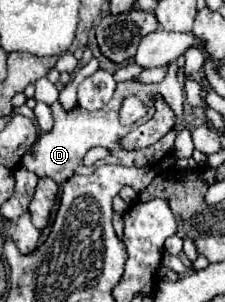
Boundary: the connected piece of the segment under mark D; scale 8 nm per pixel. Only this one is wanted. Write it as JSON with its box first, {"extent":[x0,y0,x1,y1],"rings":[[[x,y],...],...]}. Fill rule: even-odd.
{"extent":[21,62,185,184],"rings":[[[173,62],[171,66],[167,66],[167,76],[165,76],[163,82],[159,82],[159,84],[139,84],[139,82],[135,82],[135,80],[119,82],[119,84],[117,84],[117,90],[115,90],[115,94],[113,94],[113,98],[111,98],[111,102],[109,102],[105,108],[97,110],[97,112],[87,112],[87,110],[79,108],[79,106],[75,106],[73,110],[65,112],[59,102],[51,104],[53,118],[55,118],[55,126],[53,126],[51,132],[43,134],[41,140],[39,140],[37,144],[33,144],[33,148],[21,158],[21,166],[27,168],[27,170],[31,170],[31,172],[35,172],[39,178],[49,176],[49,178],[53,178],[57,184],[67,182],[67,180],[69,180],[71,176],[75,176],[75,174],[91,174],[97,166],[103,164],[139,166],[139,168],[141,168],[141,166],[155,166],[165,154],[171,152],[173,140],[175,140],[175,136],[177,136],[177,126],[173,127],[173,130],[171,130],[169,134],[165,134],[159,142],[155,142],[153,146],[147,146],[147,148],[143,148],[143,150],[125,150],[125,148],[121,148],[119,140],[121,140],[121,136],[125,136],[127,132],[131,132],[131,130],[140,125],[140,123],[147,121],[147,117],[152,116],[154,104],[153,100],[151,100],[151,96],[157,94],[157,92],[163,94],[165,102],[167,102],[176,115],[176,123],[181,124],[183,120],[183,100],[185,100],[185,92],[183,84],[178,78],[178,74],[177,62]],[[131,94],[133,94],[135,98],[143,100],[147,113],[145,117],[135,122],[135,124],[123,126],[121,120],[119,120],[119,108],[121,108],[123,100],[125,100],[127,96],[131,96]],[[95,146],[105,146],[105,148],[109,148],[109,150],[111,150],[111,156],[99,160],[99,162],[93,164],[93,166],[85,166],[85,164],[83,164],[83,158],[85,158],[85,154],[87,154],[91,148],[95,148]]]}

